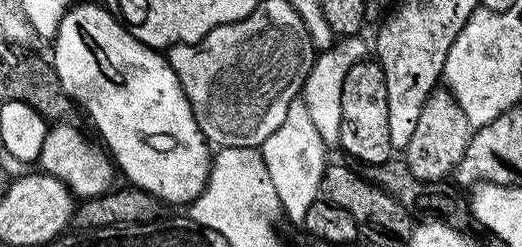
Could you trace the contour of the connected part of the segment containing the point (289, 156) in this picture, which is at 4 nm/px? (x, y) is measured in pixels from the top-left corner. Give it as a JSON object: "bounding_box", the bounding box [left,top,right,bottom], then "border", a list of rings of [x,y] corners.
{"bounding_box":[261,100,329,224],"border":[[[302,100],[289,104],[289,112],[285,112],[281,128],[277,128],[277,132],[273,132],[273,136],[263,142],[261,151],[265,168],[277,190],[282,217],[295,224],[302,224],[305,212],[309,212],[309,204],[320,201],[321,176],[329,164],[329,147],[321,140],[313,120],[309,120],[309,108]]]}

